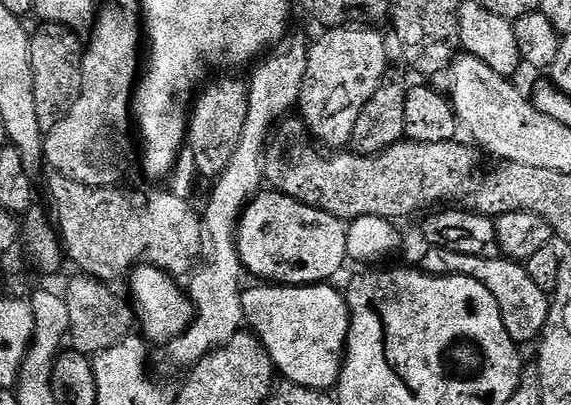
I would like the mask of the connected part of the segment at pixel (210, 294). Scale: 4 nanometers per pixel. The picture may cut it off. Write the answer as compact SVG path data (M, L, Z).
M289 36L251 70L252 77L250 76L248 81L250 111L246 111L246 127L238 139L238 151L234 151L234 159L230 159L226 171L222 171L222 175L215 178L213 185L216 186L208 197L208 206L202 209L206 256L190 277L190 300L194 310L192 323L182 336L175 337L166 345L168 357L176 365L191 367L198 364L208 353L223 349L226 343L230 343L230 339L234 339L236 333L241 332L245 324L240 299L242 266L240 252L236 249L236 230L249 201L261 192L265 184L264 156L268 154L274 130L291 109L293 112L299 106L302 83L308 70L309 48L307 40L304 42L300 37Z

